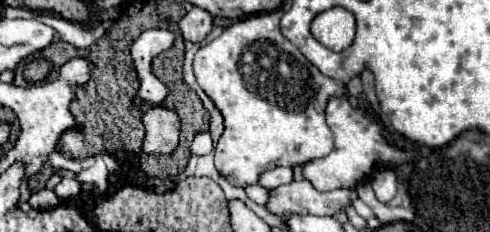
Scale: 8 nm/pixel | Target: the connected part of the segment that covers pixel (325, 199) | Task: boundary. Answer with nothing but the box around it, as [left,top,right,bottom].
[266,180,352,216]

